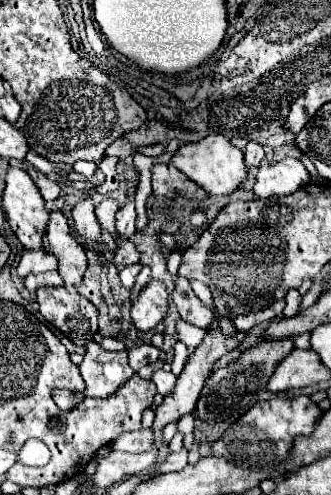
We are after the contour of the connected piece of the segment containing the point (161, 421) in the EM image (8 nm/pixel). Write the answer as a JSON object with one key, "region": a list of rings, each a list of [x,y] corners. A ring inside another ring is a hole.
{"region":[[[214,318],[212,324],[208,326],[208,332],[206,332],[204,340],[198,344],[198,348],[194,350],[194,354],[188,356],[186,366],[184,366],[184,370],[180,372],[178,380],[176,380],[176,386],[172,388],[170,394],[164,396],[162,404],[156,408],[156,420],[154,420],[154,426],[152,426],[152,428],[154,428],[154,430],[162,430],[166,424],[180,420],[184,414],[192,414],[192,412],[194,412],[194,404],[196,404],[196,400],[198,400],[198,396],[200,396],[200,390],[202,390],[202,386],[204,386],[204,380],[206,380],[208,374],[210,374],[212,364],[214,364],[220,356],[224,356],[224,354],[232,352],[236,346],[240,346],[244,338],[246,338],[246,332],[242,332],[242,330],[238,330],[234,336],[224,334],[224,332],[220,330],[220,326],[218,326],[218,320]]]}

